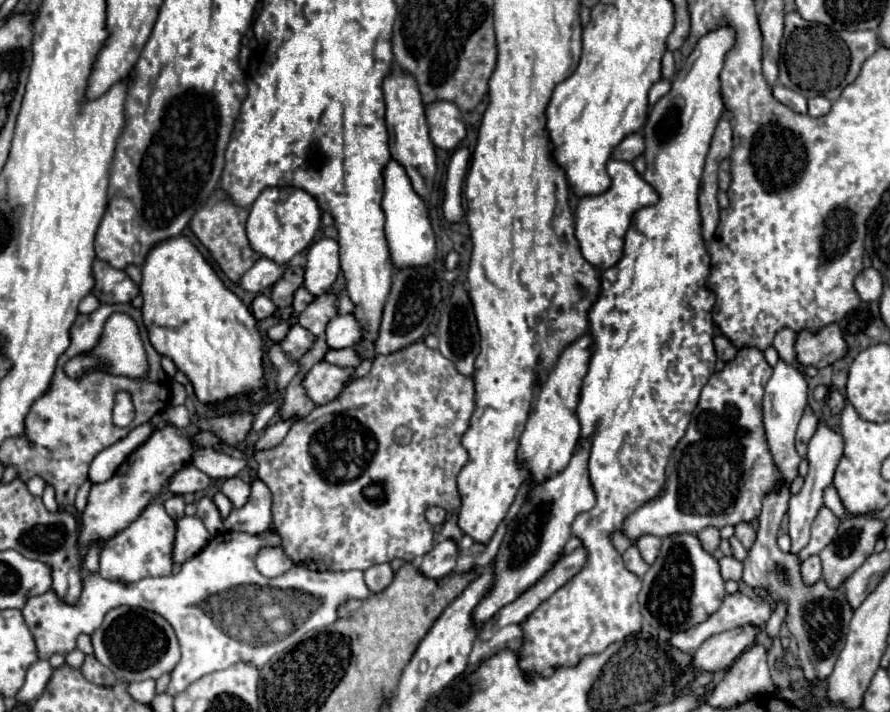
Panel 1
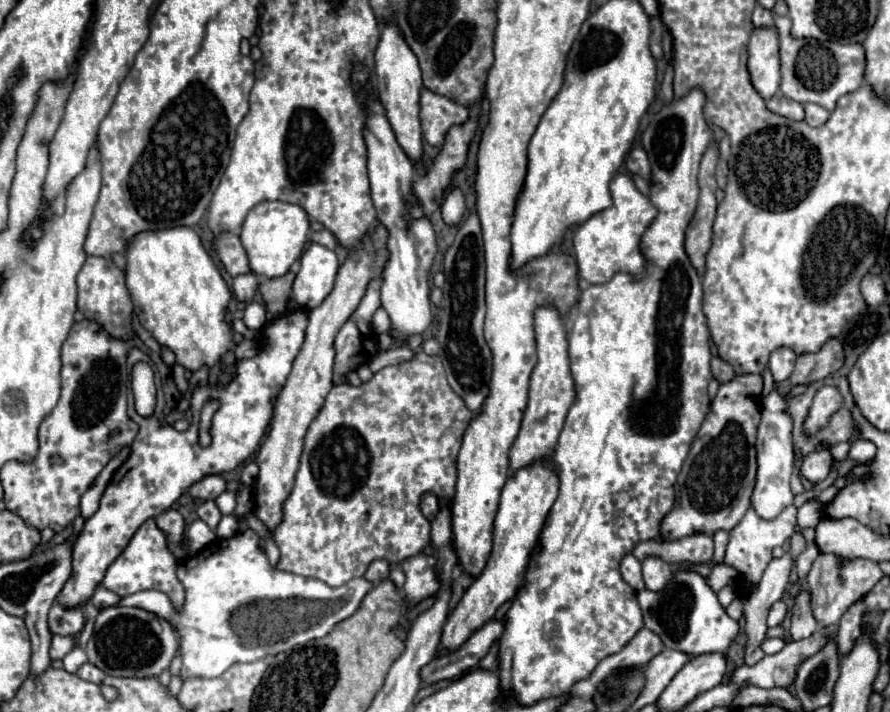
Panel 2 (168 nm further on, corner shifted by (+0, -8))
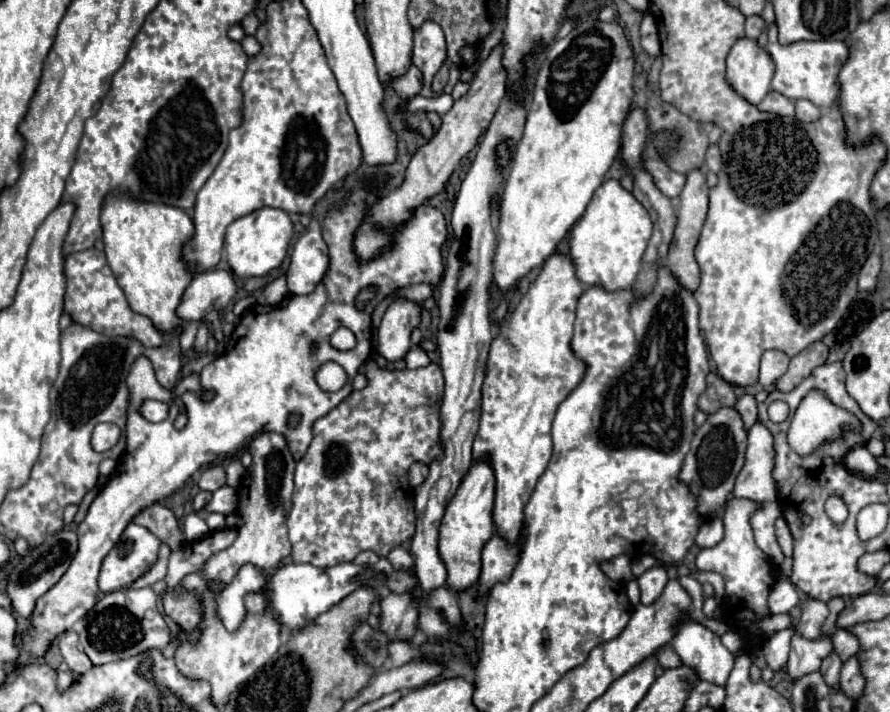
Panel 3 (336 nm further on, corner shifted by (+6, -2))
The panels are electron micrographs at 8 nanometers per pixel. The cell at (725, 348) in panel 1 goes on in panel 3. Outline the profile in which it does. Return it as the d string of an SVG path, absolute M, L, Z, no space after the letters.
M711 372L707 376L707 388L697 400L697 408L703 410L707 416L717 412L723 406L735 406L735 392L729 382L725 382L719 374Z

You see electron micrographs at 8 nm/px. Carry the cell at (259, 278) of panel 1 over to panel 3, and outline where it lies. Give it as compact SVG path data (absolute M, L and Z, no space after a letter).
M207 270L205 274L197 274L197 278L193 278L185 288L177 306L177 316L185 322L201 320L211 308L225 308L235 294L237 286L229 272Z

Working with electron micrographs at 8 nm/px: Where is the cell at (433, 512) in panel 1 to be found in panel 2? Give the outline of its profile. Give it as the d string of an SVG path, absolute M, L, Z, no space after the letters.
M425 494L421 500L421 512L429 522L433 522L439 514L439 500L433 494Z

